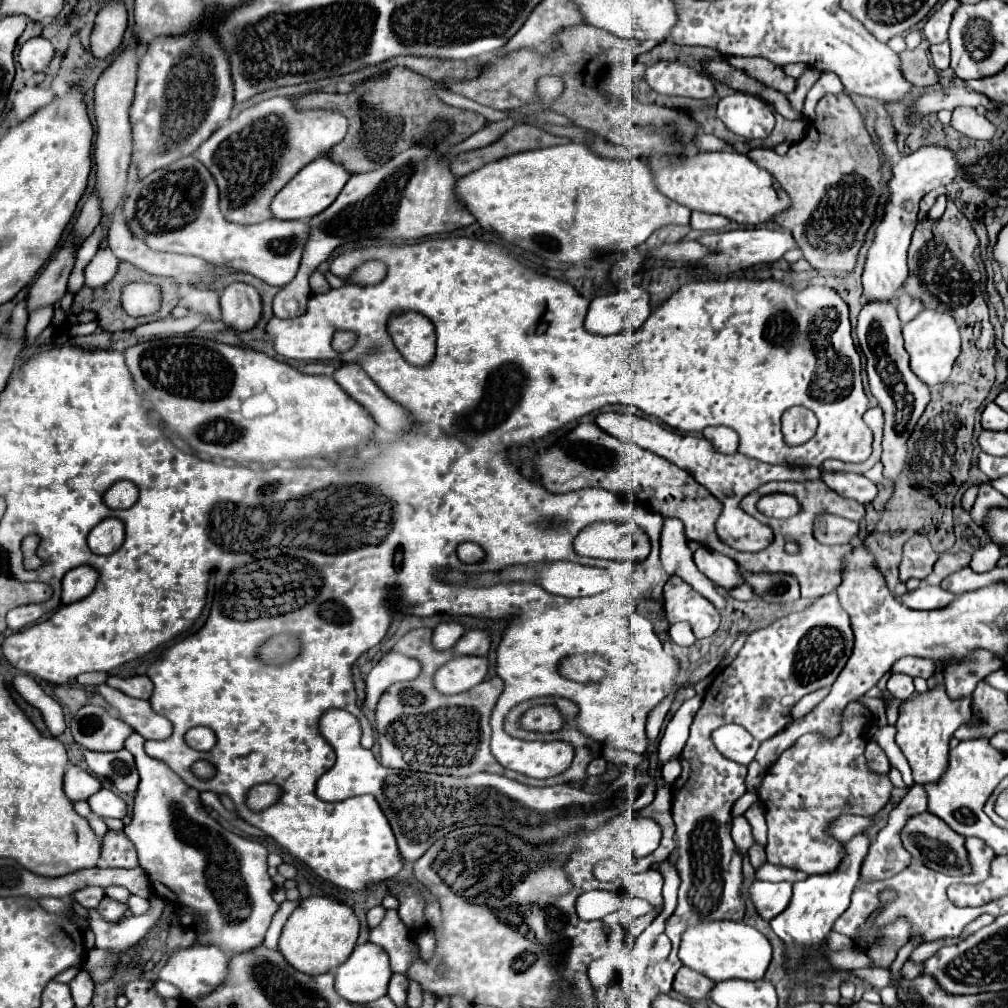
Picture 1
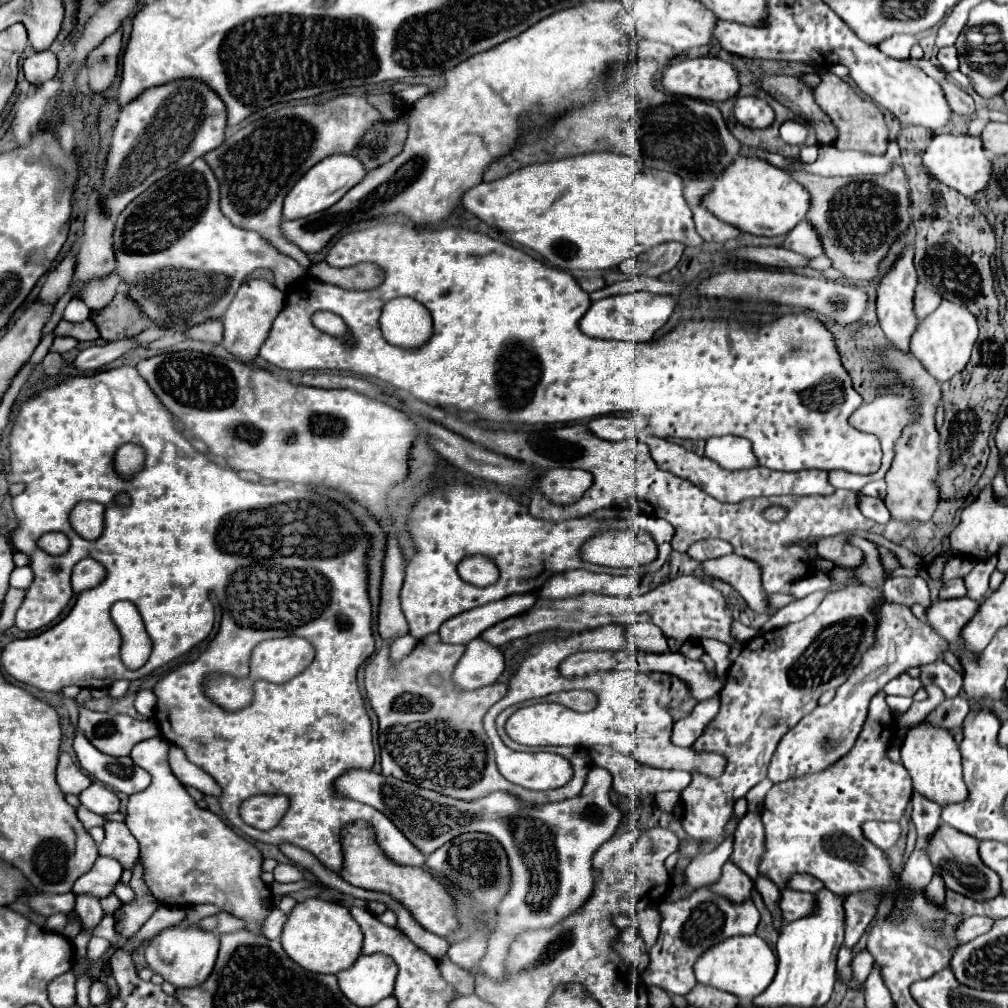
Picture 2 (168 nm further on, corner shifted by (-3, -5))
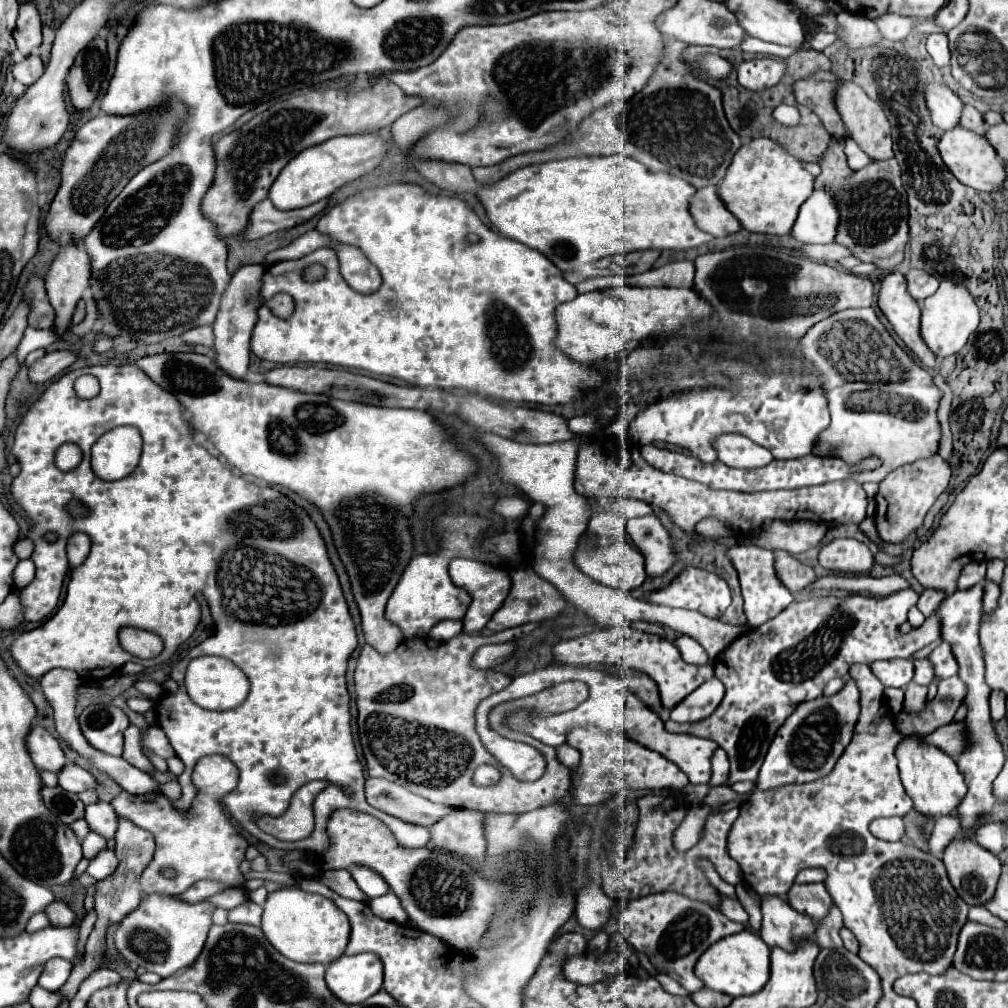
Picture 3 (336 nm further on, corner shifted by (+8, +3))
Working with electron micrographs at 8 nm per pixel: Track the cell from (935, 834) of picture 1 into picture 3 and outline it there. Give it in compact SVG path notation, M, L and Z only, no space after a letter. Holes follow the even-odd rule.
M957 837L953 839L945 851L943 851L943 861L945 861L945 869L949 873L949 881L951 885L957 889L957 893L961 895L961 899L967 903L967 905L973 905L969 909L969 921L977 921L977 923L985 923L985 925L995 925L995 927L1003 927L1003 921L993 917L985 907L983 903L989 901L995 893L995 887L997 887L997 879L1001 875L1001 861L991 855L989 851L985 851L983 847L979 847L973 839L965 841L965 837ZM969 885L971 885L971 893L969 893Z

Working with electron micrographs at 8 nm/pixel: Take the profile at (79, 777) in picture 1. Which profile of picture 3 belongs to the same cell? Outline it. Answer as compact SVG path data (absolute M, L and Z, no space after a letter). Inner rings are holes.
M35 725L27 735L27 749L31 759L39 771L53 771L59 773L65 767L67 759L65 753L55 737L51 737L43 727Z

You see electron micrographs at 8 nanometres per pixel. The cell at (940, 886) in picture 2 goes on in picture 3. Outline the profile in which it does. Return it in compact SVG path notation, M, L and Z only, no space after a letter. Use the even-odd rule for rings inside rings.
M945 816L936 818L933 833L929 840L930 854L942 858L945 847L958 836L960 828L959 817Z

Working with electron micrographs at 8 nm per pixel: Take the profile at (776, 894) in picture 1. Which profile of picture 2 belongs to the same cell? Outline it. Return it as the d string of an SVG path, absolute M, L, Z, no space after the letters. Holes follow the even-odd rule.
M784 889L780 897L780 911L786 923L796 921L800 917L812 915L816 909L816 895L814 893L800 893L792 889Z

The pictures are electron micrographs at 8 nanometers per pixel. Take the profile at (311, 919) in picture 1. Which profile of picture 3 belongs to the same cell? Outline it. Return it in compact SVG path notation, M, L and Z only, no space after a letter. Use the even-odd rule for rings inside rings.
M279 889L269 893L263 905L261 929L281 955L299 963L333 963L345 953L349 941L349 919L337 909L337 905L303 889Z

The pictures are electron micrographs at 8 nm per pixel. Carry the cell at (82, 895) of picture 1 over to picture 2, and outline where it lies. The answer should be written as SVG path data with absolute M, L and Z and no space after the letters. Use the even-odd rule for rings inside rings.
M100 855L94 867L74 883L74 893L90 893L96 897L106 897L112 891L112 885L120 881L122 867L116 859Z

